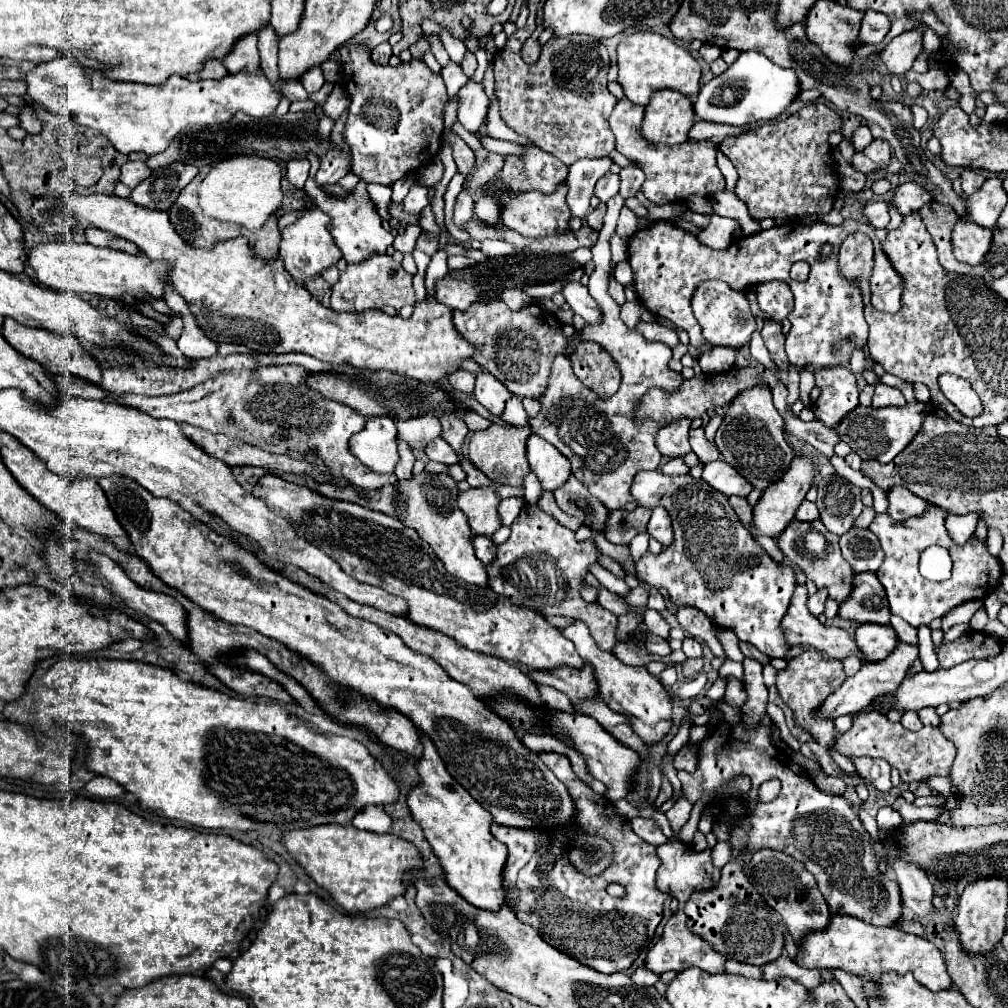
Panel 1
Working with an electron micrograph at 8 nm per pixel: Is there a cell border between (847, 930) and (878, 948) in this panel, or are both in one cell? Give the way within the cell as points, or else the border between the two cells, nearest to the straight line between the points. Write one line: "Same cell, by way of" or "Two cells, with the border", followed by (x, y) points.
Same cell, by way of (862, 944)

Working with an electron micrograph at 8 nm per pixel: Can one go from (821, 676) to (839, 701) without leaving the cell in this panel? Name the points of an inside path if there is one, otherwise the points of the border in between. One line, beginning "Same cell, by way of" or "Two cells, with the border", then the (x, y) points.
Two cells, with the border (833, 720), (816, 718), (814, 712), (820, 709), (825, 699), (844, 683), (846, 677)

